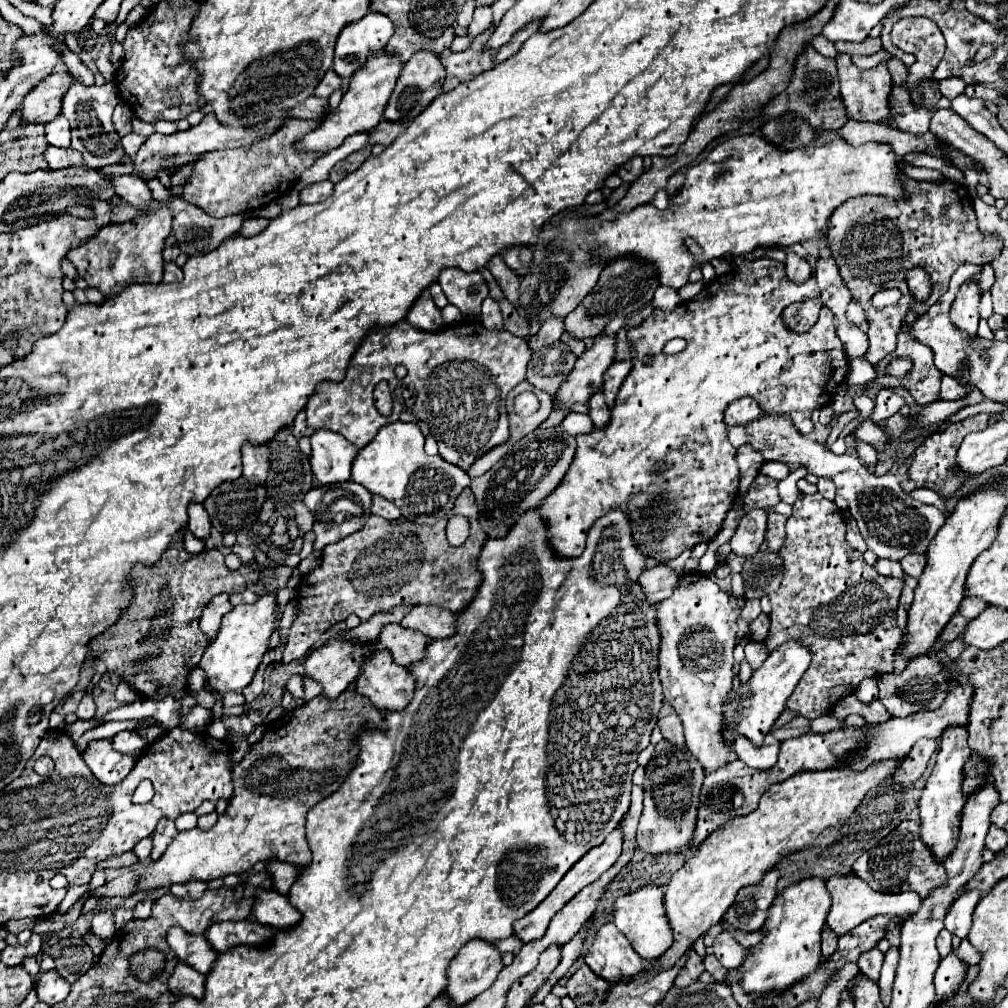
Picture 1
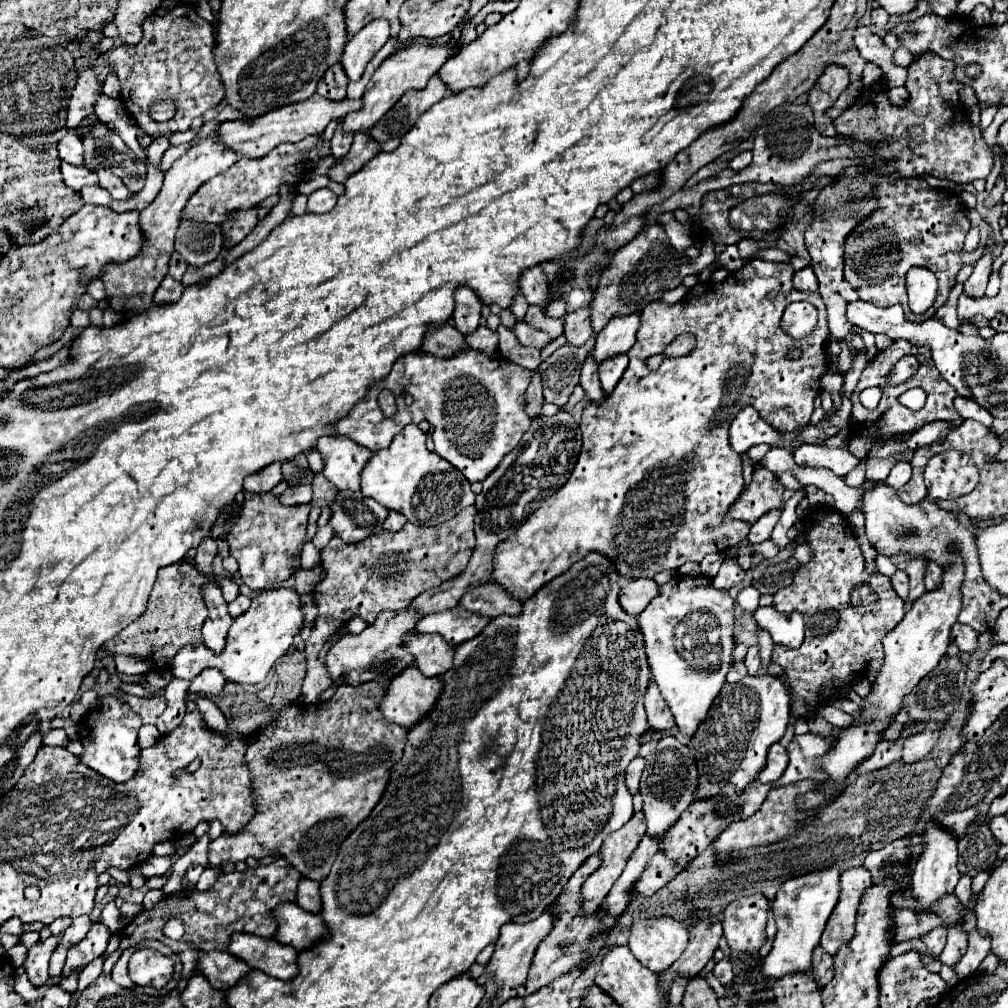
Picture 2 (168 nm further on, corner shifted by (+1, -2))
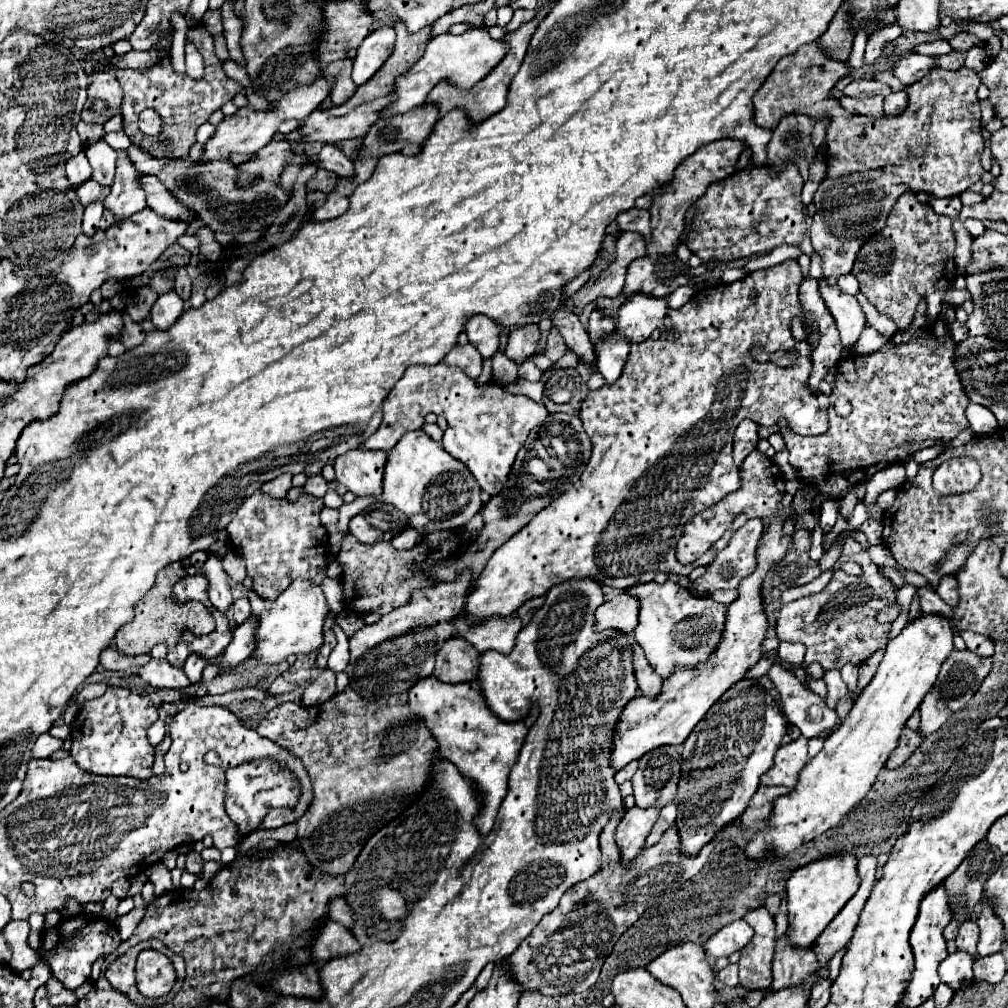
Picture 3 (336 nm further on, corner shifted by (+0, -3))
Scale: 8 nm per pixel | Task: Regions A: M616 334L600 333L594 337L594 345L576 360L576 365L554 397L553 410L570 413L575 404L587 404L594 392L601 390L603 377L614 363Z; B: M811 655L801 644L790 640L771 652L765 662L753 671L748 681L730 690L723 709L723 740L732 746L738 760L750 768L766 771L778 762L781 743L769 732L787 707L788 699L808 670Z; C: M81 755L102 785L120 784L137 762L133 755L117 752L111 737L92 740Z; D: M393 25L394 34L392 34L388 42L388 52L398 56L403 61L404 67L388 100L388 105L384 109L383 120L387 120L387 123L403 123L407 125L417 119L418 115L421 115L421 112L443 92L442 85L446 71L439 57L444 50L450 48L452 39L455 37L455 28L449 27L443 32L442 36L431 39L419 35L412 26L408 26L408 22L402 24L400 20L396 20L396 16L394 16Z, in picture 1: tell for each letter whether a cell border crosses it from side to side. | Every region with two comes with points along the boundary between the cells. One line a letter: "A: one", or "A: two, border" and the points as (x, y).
A: one
B: two, border (768, 732), (764, 736), (763, 744), (760, 746), (755, 746), (742, 736), (732, 745)
C: one
D: two, border (438, 57), (430, 51), (419, 50), (404, 63)

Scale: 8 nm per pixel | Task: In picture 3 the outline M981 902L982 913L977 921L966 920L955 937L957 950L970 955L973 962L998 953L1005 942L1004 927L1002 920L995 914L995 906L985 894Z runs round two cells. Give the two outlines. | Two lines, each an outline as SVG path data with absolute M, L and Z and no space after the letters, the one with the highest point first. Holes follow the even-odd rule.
M983 894L982 913L975 921L979 927L979 942L977 946L979 958L1001 951L1005 942L1002 920L995 914L995 906L990 898Z
M966 920L960 925L958 935L955 937L958 951L963 951L972 957L973 962L977 962L979 954L977 950L979 942L979 927L975 921Z

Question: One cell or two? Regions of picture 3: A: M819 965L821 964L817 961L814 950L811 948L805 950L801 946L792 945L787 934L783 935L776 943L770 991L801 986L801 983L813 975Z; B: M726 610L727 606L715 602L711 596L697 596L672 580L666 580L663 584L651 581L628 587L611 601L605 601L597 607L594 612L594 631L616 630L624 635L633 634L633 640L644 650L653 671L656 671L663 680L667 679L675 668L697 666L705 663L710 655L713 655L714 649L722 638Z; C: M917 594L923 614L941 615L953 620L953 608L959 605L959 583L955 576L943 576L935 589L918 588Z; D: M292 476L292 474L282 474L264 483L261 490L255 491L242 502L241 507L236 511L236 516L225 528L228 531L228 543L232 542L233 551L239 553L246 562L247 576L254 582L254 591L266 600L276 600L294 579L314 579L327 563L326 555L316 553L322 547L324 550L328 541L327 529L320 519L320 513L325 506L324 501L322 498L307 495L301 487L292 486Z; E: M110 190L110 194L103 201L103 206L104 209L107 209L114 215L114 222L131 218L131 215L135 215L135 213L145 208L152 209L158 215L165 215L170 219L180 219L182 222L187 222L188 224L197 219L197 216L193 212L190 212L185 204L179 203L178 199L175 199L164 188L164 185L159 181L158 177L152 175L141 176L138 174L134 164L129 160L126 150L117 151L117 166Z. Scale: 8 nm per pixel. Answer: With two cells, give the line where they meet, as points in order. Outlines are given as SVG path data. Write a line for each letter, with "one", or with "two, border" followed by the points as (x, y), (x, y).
A: one
B: two, border (624, 592), (633, 596), (638, 601), (637, 622), (633, 628), (633, 633)
C: two, border (935, 589), (935, 592), (952, 608)
D: two, border (293, 486), (279, 499), (260, 490)
E: two, border (141, 176), (138, 181), (144, 192), (147, 207)

